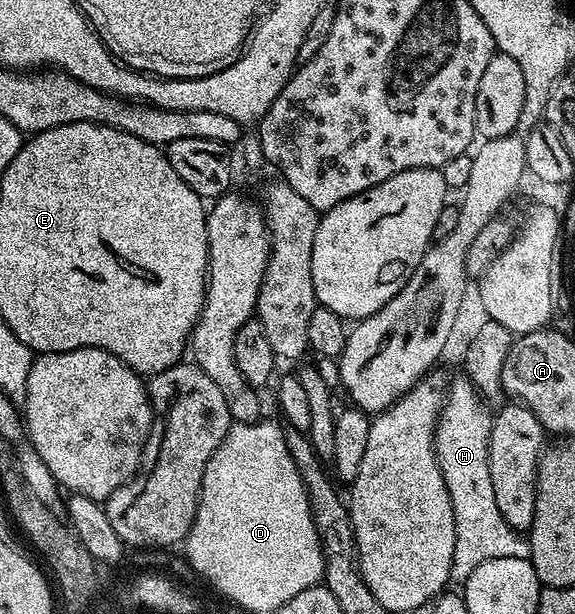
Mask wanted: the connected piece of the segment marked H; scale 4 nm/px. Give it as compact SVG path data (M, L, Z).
M460 378L460 380L451 379L446 389L446 405L442 408L442 416L438 419L438 425L434 431L434 453L438 459L438 465L444 476L444 486L448 486L448 494L452 498L452 514L456 518L456 550L452 558L452 570L450 571L451 581L463 582L468 576L472 574L472 570L476 566L483 565L484 562L491 561L492 558L522 558L530 559L530 541L523 533L517 532L515 528L510 528L508 522L504 522L504 518L500 514L500 510L496 510L496 493L492 490L492 474L488 466L488 446L490 445L490 426L492 423L492 412L486 409L487 403L479 395L477 389L474 388L473 382L467 378Z

